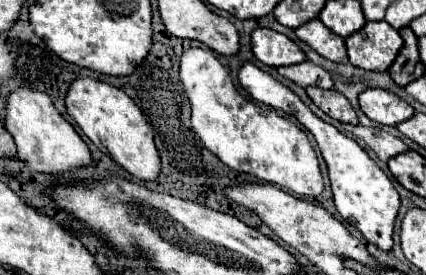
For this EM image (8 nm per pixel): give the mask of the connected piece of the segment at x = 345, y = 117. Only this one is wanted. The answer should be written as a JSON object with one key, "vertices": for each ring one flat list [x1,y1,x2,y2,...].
{"vertices":[[307,88,307,96,315,102,315,106,319,106,327,116,339,120,339,122,347,122,357,126,357,114,353,110,353,106,349,104,349,100,345,100,345,96,341,96,341,92,337,90,321,90,321,88]]}

